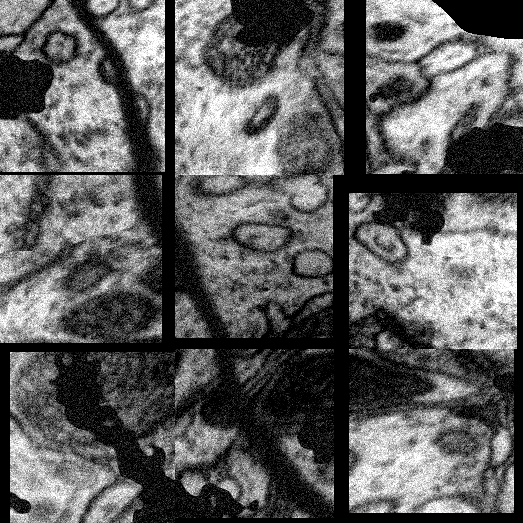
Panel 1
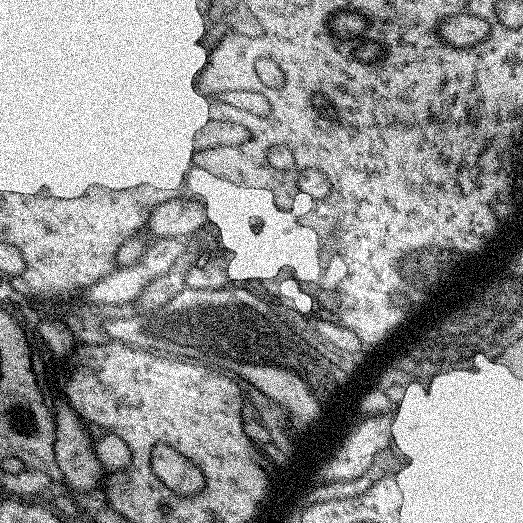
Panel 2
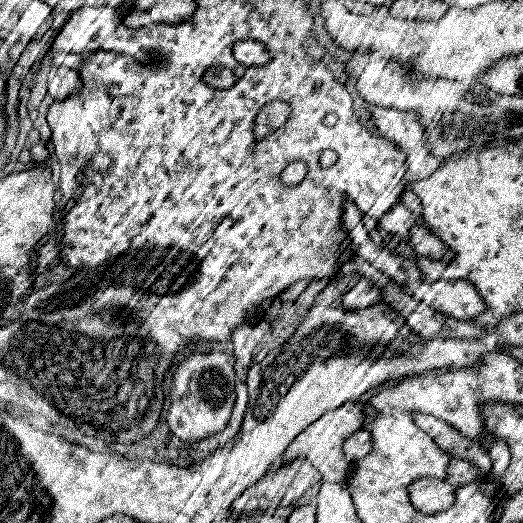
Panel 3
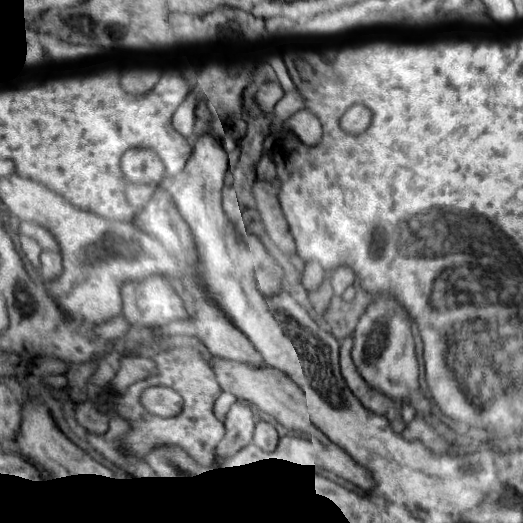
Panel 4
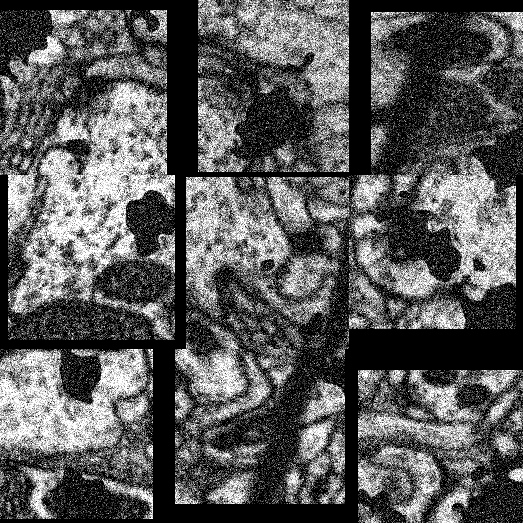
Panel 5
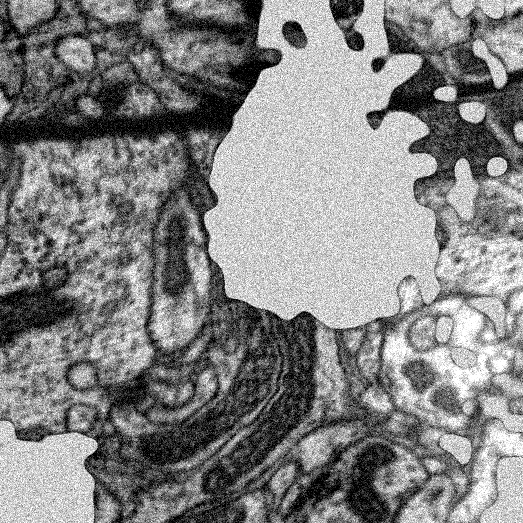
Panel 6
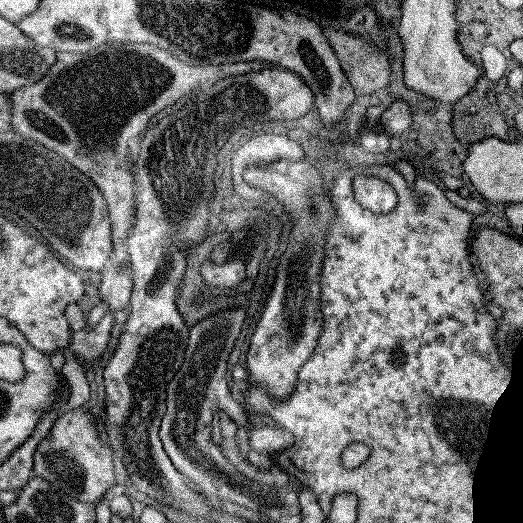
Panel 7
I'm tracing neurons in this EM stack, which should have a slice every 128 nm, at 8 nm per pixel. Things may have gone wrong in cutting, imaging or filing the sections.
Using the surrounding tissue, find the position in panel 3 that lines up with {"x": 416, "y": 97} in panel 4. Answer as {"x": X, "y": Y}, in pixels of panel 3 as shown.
{"x": 200, "y": 137}

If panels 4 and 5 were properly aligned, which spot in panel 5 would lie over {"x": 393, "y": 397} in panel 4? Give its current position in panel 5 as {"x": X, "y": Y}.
{"x": 199, "y": 416}

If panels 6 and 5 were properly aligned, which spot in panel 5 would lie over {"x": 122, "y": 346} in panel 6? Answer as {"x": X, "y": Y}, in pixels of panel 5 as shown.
{"x": 123, "y": 364}

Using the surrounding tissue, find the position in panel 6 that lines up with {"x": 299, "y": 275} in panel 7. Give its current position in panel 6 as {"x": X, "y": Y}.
{"x": 172, "y": 186}

